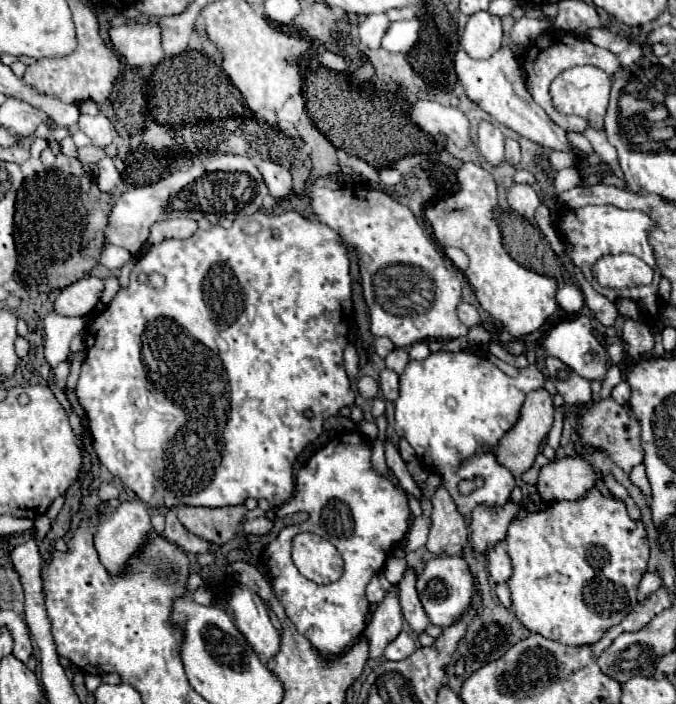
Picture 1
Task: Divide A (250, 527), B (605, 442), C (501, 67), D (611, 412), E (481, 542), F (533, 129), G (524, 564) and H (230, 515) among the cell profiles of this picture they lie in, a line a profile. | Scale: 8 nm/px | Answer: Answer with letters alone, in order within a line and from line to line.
A
B D
C F
E
G
H

